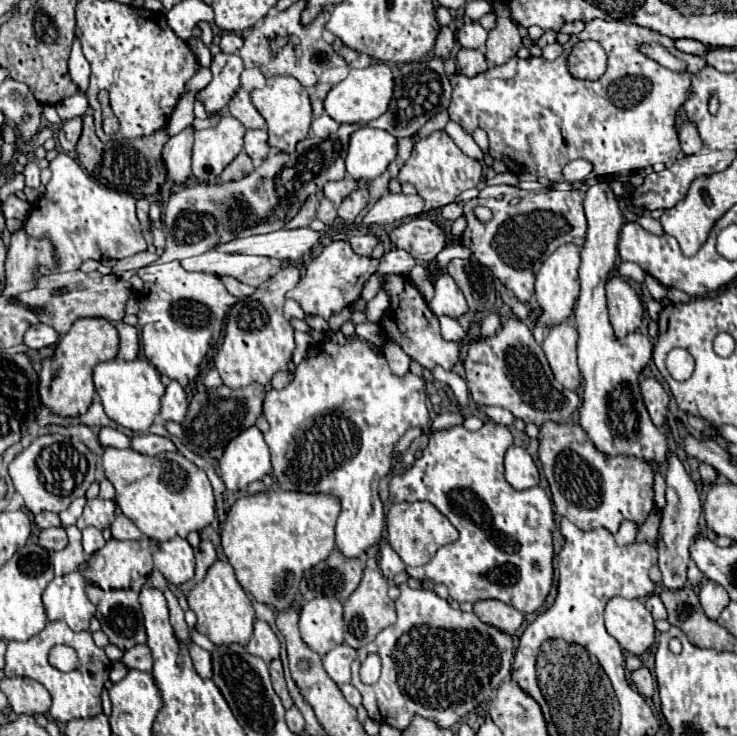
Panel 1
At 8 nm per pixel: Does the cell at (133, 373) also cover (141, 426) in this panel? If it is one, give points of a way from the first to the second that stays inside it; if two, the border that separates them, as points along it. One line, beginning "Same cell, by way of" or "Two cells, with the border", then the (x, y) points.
Same cell, by way of (133, 407)

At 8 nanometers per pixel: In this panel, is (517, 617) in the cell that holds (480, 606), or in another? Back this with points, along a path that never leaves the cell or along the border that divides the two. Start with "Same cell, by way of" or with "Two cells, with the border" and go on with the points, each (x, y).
Same cell, by way of (500, 609)

